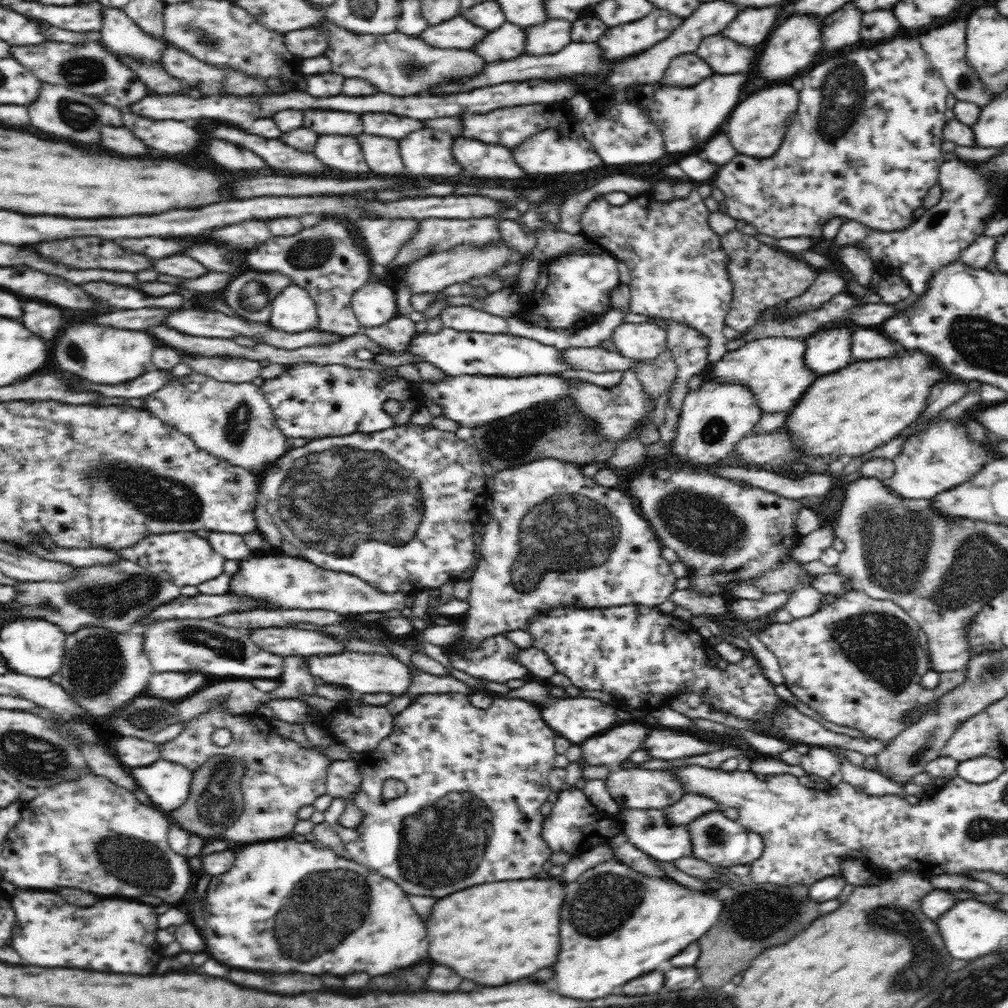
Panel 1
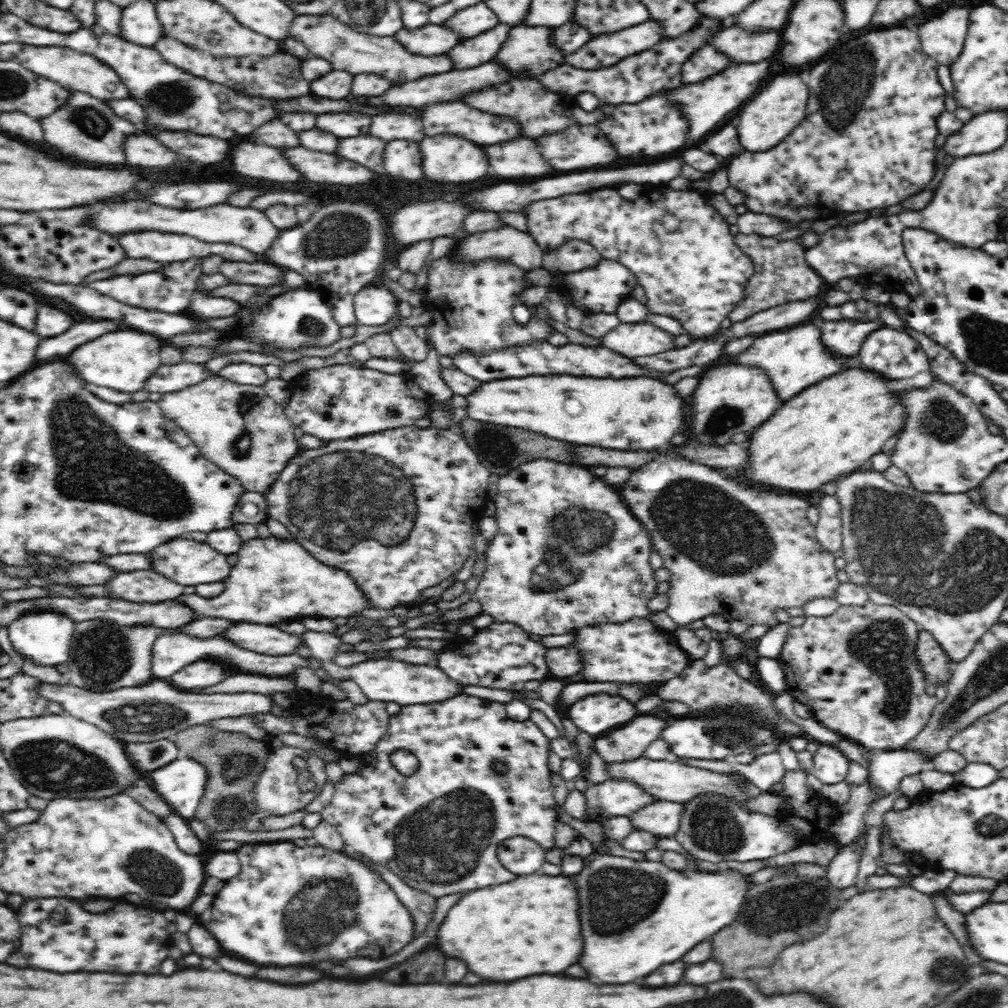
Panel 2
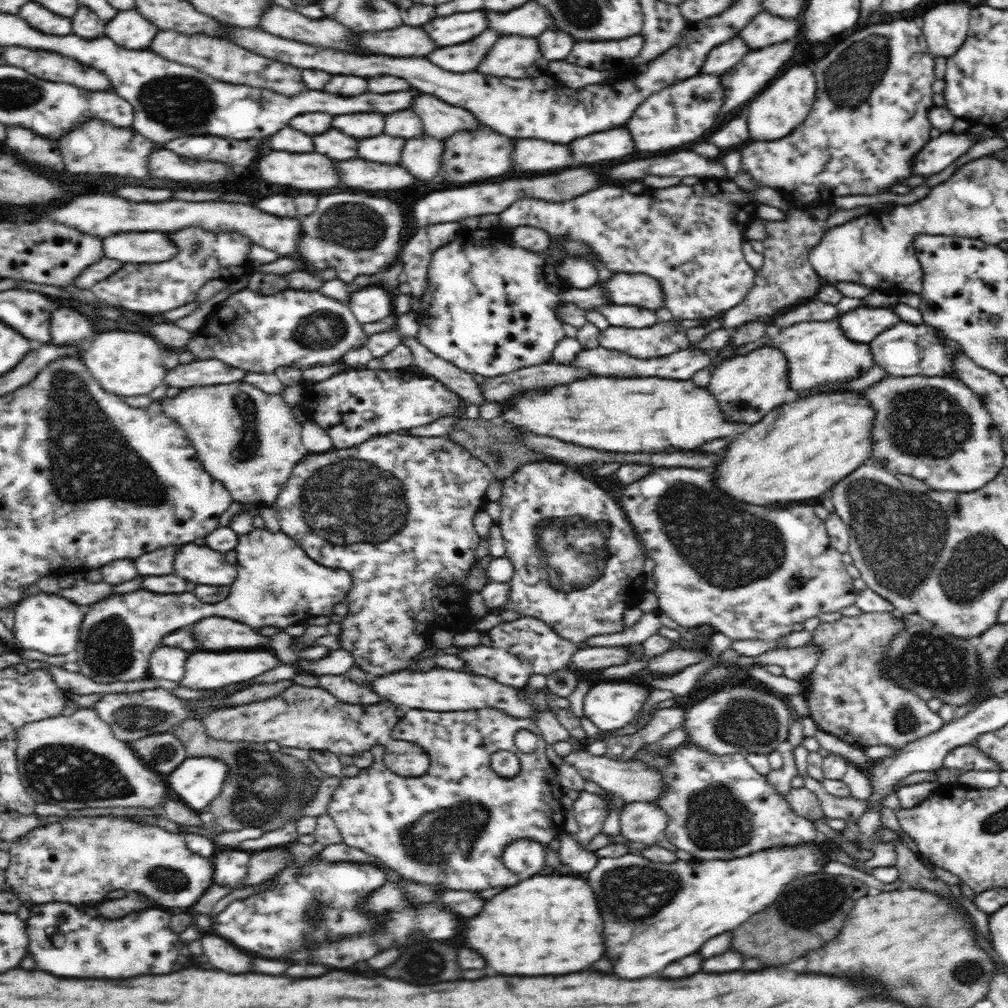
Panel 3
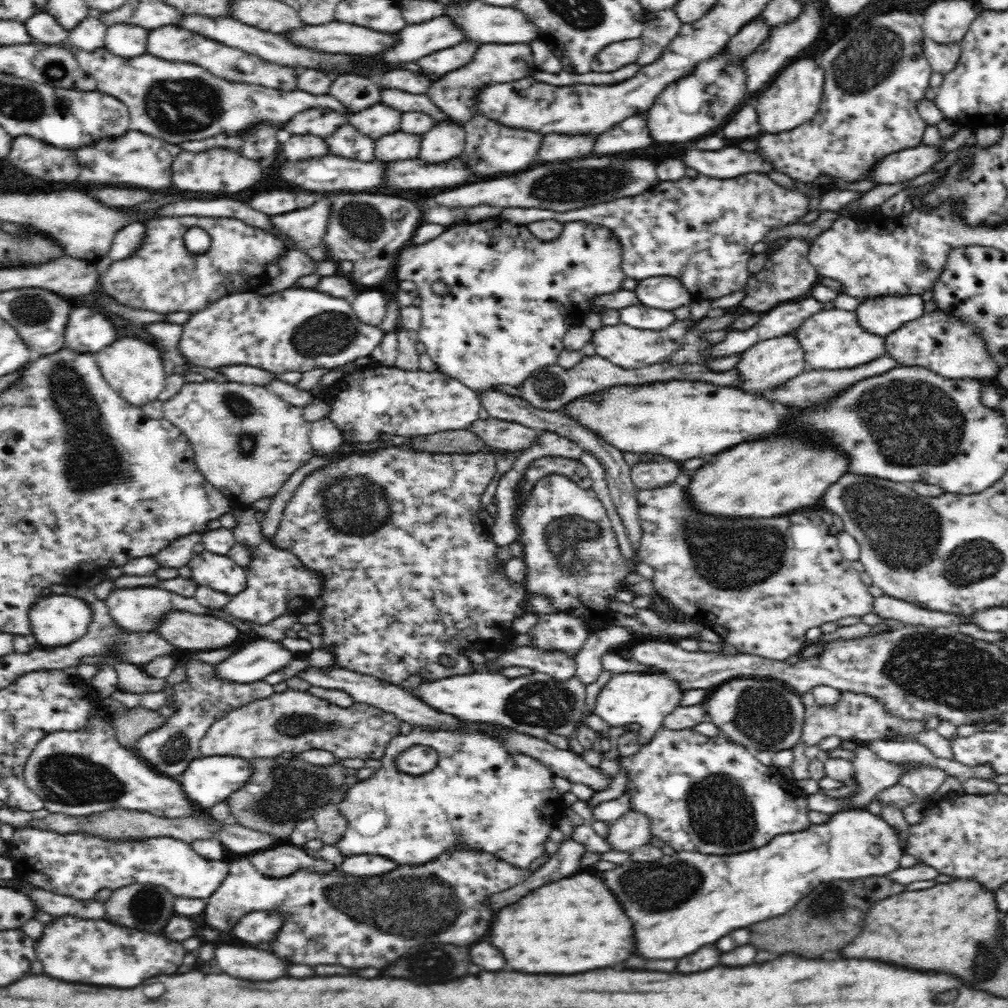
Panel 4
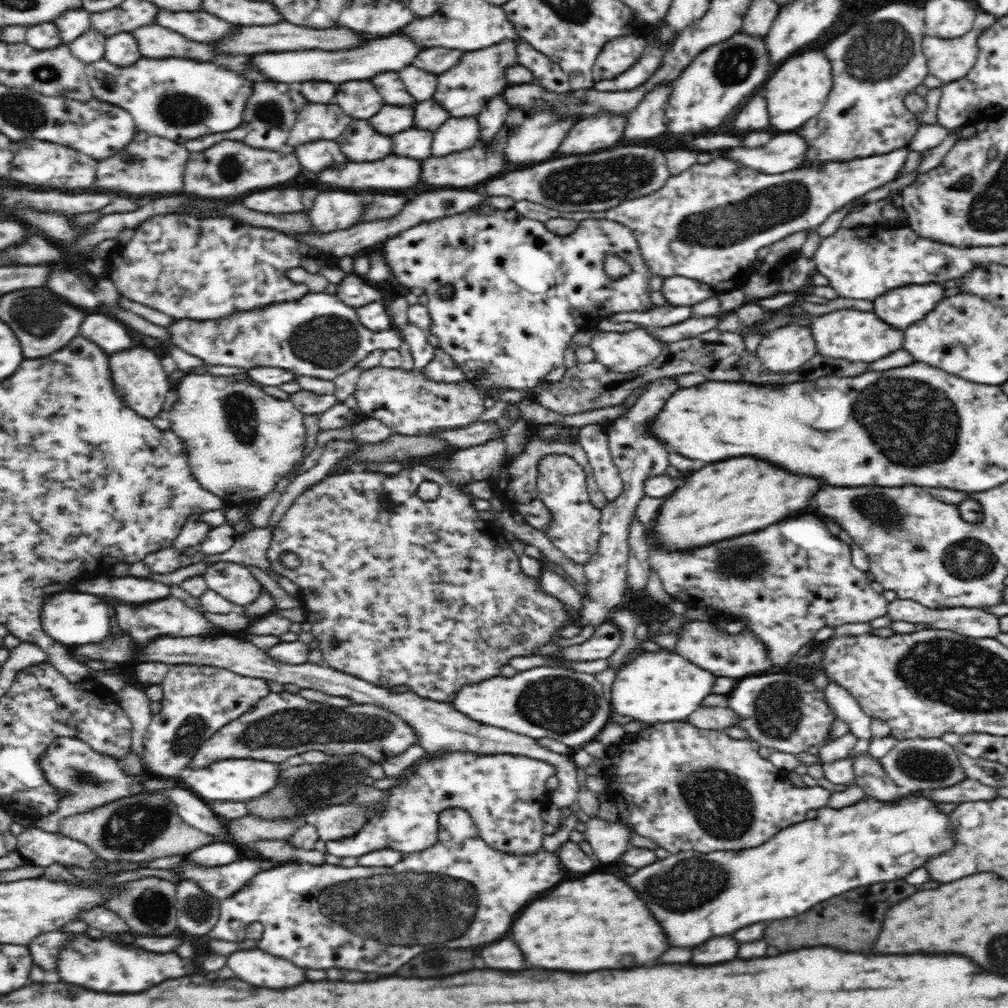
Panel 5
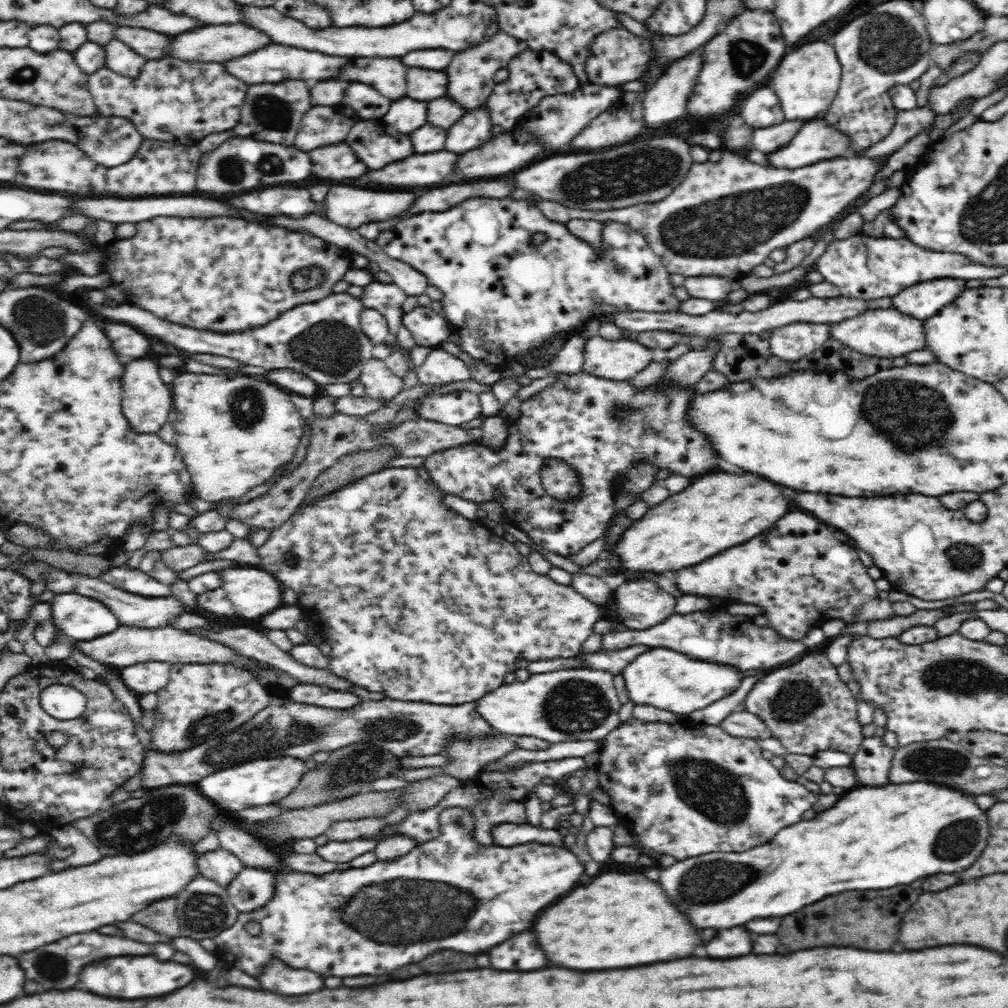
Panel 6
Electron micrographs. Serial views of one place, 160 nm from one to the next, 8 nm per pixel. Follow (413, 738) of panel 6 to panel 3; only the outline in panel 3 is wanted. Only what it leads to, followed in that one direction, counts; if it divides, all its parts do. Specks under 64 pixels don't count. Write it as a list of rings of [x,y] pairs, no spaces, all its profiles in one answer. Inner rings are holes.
[[[293,684],[274,698],[256,700],[256,702],[235,707],[216,708],[201,718],[201,723],[206,729],[206,735],[218,741],[252,742],[263,747],[267,742],[278,742],[281,747],[325,750],[337,755],[346,754],[346,756],[353,757],[368,752],[373,746],[392,742],[393,728],[400,723],[396,717],[397,708],[397,705],[385,699],[370,705],[346,704],[318,686],[304,687]]]

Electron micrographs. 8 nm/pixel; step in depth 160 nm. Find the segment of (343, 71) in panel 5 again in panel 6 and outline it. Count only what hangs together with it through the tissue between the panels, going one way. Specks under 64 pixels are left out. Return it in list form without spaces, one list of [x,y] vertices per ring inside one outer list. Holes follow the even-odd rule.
[[[270,44],[262,50],[256,50],[248,56],[236,58],[226,62],[226,70],[236,76],[239,81],[246,83],[248,86],[252,84],[264,84],[270,82],[274,84],[280,80],[330,80],[338,74],[338,68],[344,66],[348,60],[346,58],[338,58],[338,56],[326,56],[322,52],[306,52],[306,50],[298,50],[298,48],[288,48],[288,46],[278,46],[278,44]]]

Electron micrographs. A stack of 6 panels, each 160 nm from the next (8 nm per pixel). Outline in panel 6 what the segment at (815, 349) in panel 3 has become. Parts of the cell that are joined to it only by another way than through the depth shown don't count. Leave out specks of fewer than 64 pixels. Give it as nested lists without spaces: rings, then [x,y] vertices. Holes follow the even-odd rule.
[[[894,306],[887,310],[868,310],[852,320],[832,324],[832,338],[850,346],[856,353],[879,358],[904,357],[927,348],[925,322],[896,310]]]

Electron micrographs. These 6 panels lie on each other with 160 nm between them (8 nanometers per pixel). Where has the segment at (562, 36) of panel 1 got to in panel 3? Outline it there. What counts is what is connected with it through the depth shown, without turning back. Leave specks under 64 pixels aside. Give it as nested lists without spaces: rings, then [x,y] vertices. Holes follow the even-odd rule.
[[[502,36],[498,38],[498,42],[490,48],[490,54],[486,54],[486,58],[480,62],[480,66],[476,68],[476,72],[482,74],[490,74],[490,76],[498,76],[498,78],[538,78],[548,75],[549,64],[540,50],[538,50],[538,42],[535,38],[526,38],[518,36]]]

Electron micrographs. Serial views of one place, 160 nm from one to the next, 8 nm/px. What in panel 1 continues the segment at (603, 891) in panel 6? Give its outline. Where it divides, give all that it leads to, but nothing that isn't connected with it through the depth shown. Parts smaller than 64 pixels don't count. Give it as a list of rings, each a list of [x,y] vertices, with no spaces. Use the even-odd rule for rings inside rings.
[[[538,878],[490,882],[440,898],[426,924],[430,958],[484,986],[502,986],[526,978],[552,966],[558,958],[562,904],[564,886],[556,880]]]

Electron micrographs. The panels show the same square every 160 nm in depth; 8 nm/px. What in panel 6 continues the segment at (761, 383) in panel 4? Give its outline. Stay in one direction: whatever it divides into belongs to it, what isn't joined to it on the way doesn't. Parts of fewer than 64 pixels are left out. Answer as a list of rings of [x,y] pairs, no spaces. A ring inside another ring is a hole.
[[[796,322],[776,328],[769,338],[774,357],[784,361],[798,361],[812,355],[830,337],[832,324]]]

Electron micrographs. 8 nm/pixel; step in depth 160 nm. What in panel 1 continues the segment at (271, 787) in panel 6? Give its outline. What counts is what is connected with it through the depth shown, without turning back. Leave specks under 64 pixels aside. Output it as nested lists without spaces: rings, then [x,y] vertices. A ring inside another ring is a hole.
[[[160,759],[150,766],[129,768],[128,772],[162,812],[178,810],[190,798],[194,771],[177,762]]]

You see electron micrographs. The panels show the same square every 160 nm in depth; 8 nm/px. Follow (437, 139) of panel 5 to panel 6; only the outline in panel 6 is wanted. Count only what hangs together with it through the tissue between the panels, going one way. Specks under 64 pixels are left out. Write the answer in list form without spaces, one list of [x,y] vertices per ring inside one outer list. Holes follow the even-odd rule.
[[[487,106],[466,111],[462,120],[452,125],[446,140],[446,150],[462,154],[482,146],[492,136],[492,123]]]

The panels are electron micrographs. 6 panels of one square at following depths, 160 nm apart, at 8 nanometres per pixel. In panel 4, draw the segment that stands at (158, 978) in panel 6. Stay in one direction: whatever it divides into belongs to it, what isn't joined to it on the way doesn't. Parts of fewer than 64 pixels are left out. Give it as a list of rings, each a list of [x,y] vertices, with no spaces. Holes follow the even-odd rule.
[[[72,916],[57,917],[58,920],[44,928],[44,936],[36,944],[36,956],[44,964],[44,972],[64,980],[64,982],[82,982],[96,986],[116,986],[116,988],[134,988],[140,986],[146,978],[158,974],[176,974],[184,964],[184,948],[180,942],[166,940],[162,934],[146,934],[132,928],[108,924],[104,920],[80,920]]]

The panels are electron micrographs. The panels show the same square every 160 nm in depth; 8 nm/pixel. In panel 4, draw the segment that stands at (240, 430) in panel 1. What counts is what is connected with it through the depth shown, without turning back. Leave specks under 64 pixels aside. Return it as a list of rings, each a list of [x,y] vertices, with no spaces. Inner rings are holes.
[[[207,380],[202,382],[186,381],[186,384],[172,397],[163,403],[165,418],[168,419],[171,424],[174,424],[187,438],[192,445],[194,451],[194,460],[198,471],[202,473],[202,476],[210,482],[214,488],[221,490],[224,495],[228,495],[231,498],[230,509],[232,513],[236,511],[242,511],[247,509],[251,503],[260,500],[260,498],[266,498],[266,496],[275,496],[275,494],[284,486],[285,480],[288,479],[296,469],[300,468],[303,464],[306,464],[312,458],[316,452],[314,447],[310,444],[310,428],[311,424],[304,419],[303,409],[292,406],[289,402],[286,402],[283,398],[280,398],[277,394],[269,391],[267,387],[257,384],[246,384],[242,382],[232,382],[226,380]]]

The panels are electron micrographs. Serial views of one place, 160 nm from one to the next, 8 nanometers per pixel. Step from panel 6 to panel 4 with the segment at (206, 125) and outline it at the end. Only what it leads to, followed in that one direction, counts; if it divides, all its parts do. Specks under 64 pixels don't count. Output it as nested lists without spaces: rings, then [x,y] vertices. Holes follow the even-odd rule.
[[[105,46],[89,53],[76,48],[72,48],[72,52],[79,67],[96,81],[98,92],[113,96],[128,107],[130,131],[158,136],[170,144],[204,140],[220,132],[234,136],[264,120],[284,126],[294,114],[314,106],[346,112],[346,108],[330,94],[314,96],[292,90],[284,96],[280,90],[254,84],[234,84],[200,66],[166,60],[148,53],[127,59],[112,55]]]

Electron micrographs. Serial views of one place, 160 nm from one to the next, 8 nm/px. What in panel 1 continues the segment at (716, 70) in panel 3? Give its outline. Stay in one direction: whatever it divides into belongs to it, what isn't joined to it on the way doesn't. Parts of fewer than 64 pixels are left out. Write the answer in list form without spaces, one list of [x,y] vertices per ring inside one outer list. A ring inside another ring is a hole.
[[[684,54],[670,62],[665,72],[663,84],[668,86],[694,86],[702,80],[712,76],[712,68],[696,54]]]

